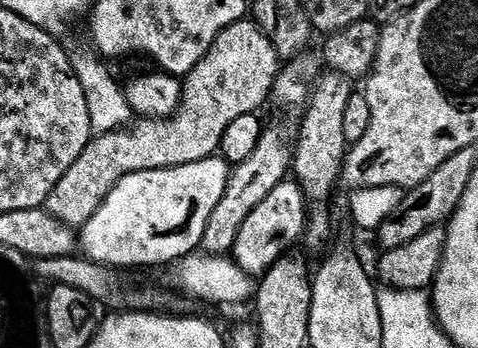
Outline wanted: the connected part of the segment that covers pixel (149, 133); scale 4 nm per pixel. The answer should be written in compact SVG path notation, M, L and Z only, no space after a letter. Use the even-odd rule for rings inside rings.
M243 20L224 28L224 32L216 36L212 48L200 60L200 64L196 64L196 68L192 68L190 73L185 75L182 82L182 103L178 106L177 113L172 118L147 118L135 121L132 129L123 128L112 134L98 134L86 145L80 160L76 160L76 164L72 164L72 168L64 172L60 184L56 184L56 188L48 196L44 209L66 226L81 228L88 220L92 220L100 204L124 176L132 172L167 170L184 164L196 164L205 158L215 157L221 151L224 132L228 132L228 124L232 124L232 120L240 116L261 111L266 97L274 94L274 83L278 81L279 73L279 56L257 22Z

